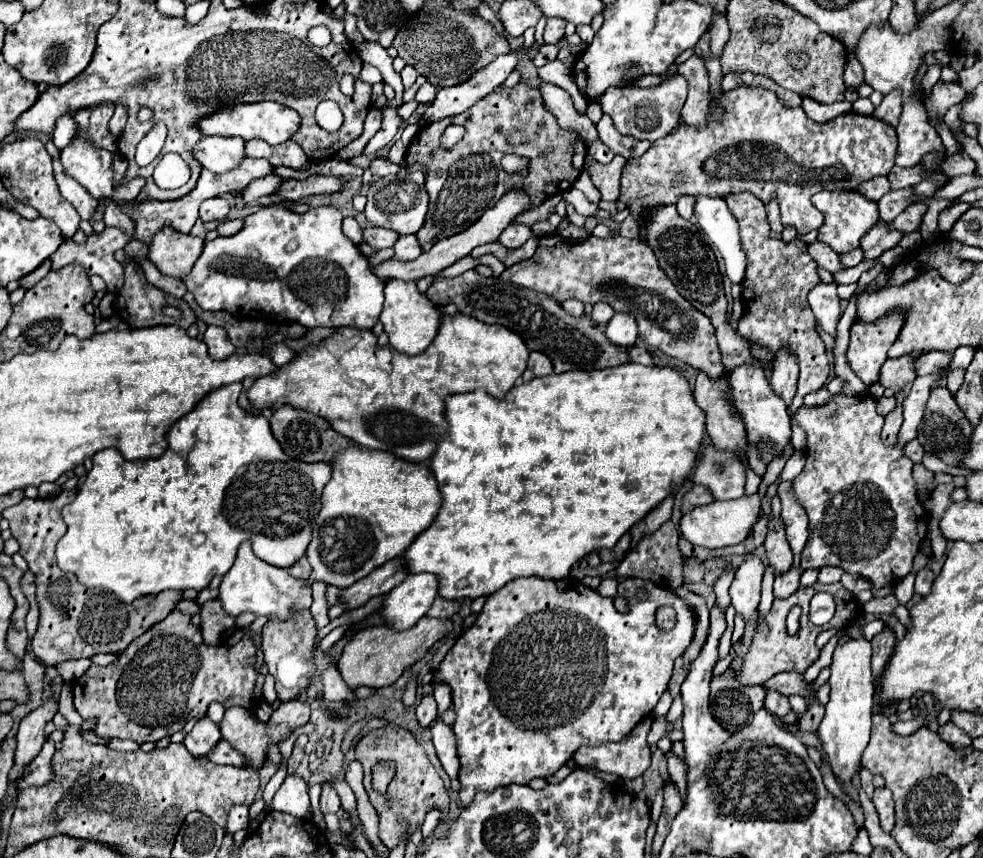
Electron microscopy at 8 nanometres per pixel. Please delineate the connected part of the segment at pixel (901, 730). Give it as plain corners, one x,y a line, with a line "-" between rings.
915,718
915,720
909,720
909,722
897,722
897,724
893,724
893,732
901,734
901,736
907,736
907,734
915,732
917,728
921,728
923,724
925,724
923,718

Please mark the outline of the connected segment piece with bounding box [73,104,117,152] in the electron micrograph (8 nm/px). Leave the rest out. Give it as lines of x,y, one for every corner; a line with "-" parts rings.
101,104
101,106
85,108
85,110
77,112
73,116
73,120
77,124
77,136
79,136
79,132
91,132
91,136
95,136
95,144
99,144
99,148
117,152
117,142
107,130
111,116
113,116
113,104

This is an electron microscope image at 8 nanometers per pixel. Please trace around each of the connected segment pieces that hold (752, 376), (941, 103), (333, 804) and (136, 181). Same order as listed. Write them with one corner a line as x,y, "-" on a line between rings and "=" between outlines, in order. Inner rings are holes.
761,366
735,368
729,376
729,384
733,388
735,408
739,410
745,430
747,430
747,440
757,448
761,460
765,464
771,464
773,458
781,456
785,446
791,442
791,418
787,414
785,402
779,396
775,396
=
939,80
931,94
924,99
924,105
928,112
929,121
935,128
939,128
939,124
943,122
943,116
949,108
955,104
959,104
967,93
957,82
943,82
=
323,786
323,792
321,792
321,812
323,814
333,814
341,808
341,802
339,802
339,796
333,788
329,786
=
136,177
125,186
116,190
116,201
133,200
139,194
141,188
146,184
146,180
142,177

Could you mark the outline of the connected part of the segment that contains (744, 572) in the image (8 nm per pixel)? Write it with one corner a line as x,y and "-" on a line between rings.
747,556
745,562
737,568
735,578
731,582
731,588
729,588
731,604
745,622
757,612
759,598
761,598
763,572
765,572
763,562
755,556

